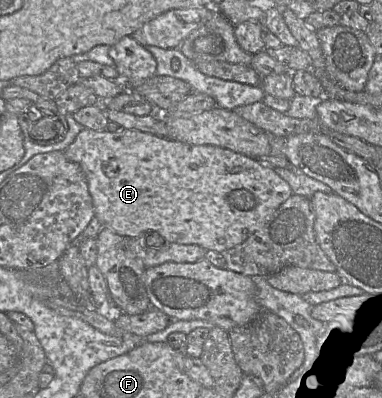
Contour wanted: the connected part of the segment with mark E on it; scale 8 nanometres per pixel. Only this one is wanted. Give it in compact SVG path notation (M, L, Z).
M84 127L63 152L68 160L79 164L85 174L88 190L93 200L95 217L103 227L107 227L124 237L138 237L146 232L157 232L168 243L197 244L206 250L225 252L241 244L251 234L262 228L276 209L293 194L290 185L276 173L274 168L256 159L227 148L215 145L188 144L137 129L122 128L117 132L110 132Z

